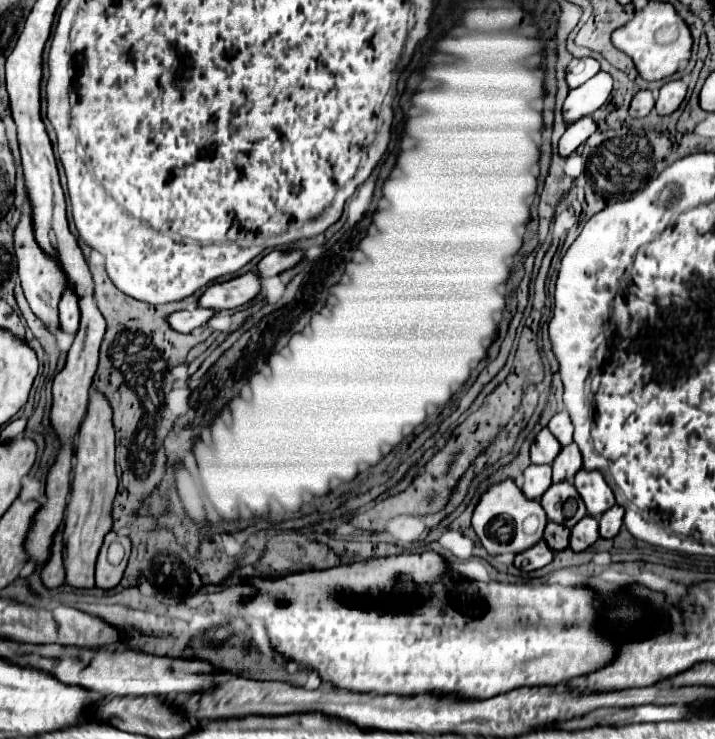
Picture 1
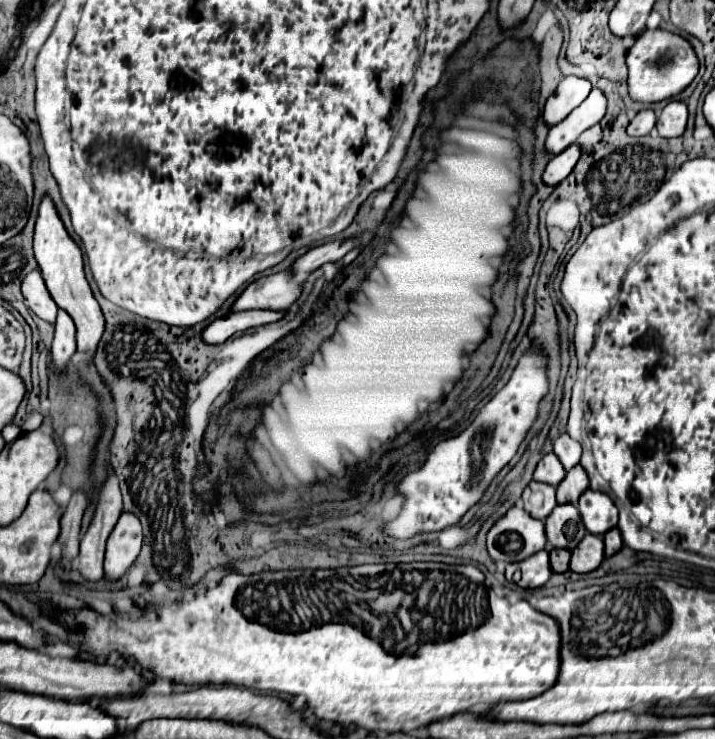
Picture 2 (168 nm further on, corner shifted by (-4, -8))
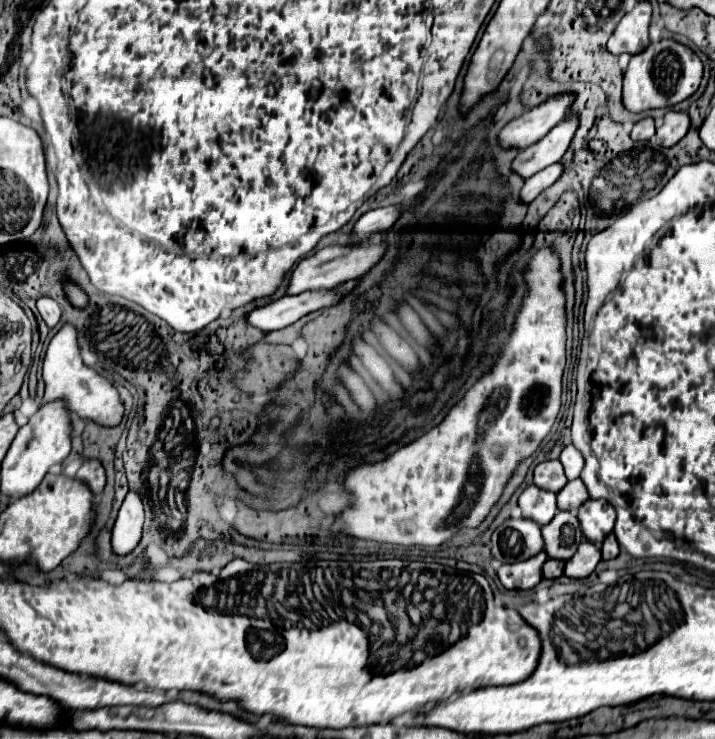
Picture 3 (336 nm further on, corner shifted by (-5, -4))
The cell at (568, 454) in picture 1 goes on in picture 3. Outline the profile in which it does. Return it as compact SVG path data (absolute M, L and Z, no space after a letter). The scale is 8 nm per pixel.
M580 478L568 482L562 492L558 492L558 508L560 510L578 510L582 506L582 502L586 502L588 492L586 492L586 486L582 484Z

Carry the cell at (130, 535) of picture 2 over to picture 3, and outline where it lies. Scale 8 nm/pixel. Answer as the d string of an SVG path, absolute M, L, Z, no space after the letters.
M130 490L124 498L124 504L118 512L114 530L112 530L112 548L116 554L128 554L136 548L142 534L144 506L136 490Z

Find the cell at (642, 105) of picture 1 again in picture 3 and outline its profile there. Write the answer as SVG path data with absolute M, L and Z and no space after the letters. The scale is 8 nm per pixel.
M644 118L640 122L634 124L630 138L632 140L650 140L654 136L654 120L652 118Z

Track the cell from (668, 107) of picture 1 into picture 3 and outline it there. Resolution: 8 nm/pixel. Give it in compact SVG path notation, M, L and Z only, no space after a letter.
M668 112L664 116L662 126L656 132L660 146L672 148L674 144L678 144L686 136L688 128L690 128L690 118L686 112Z

